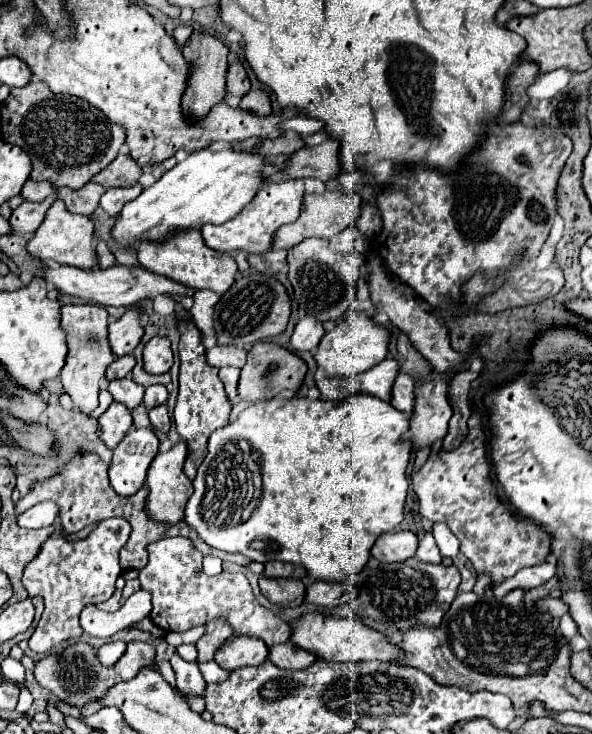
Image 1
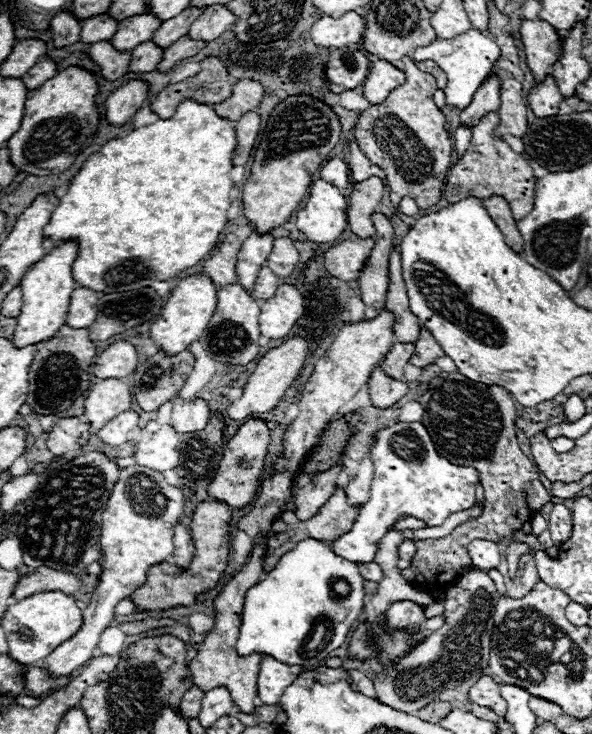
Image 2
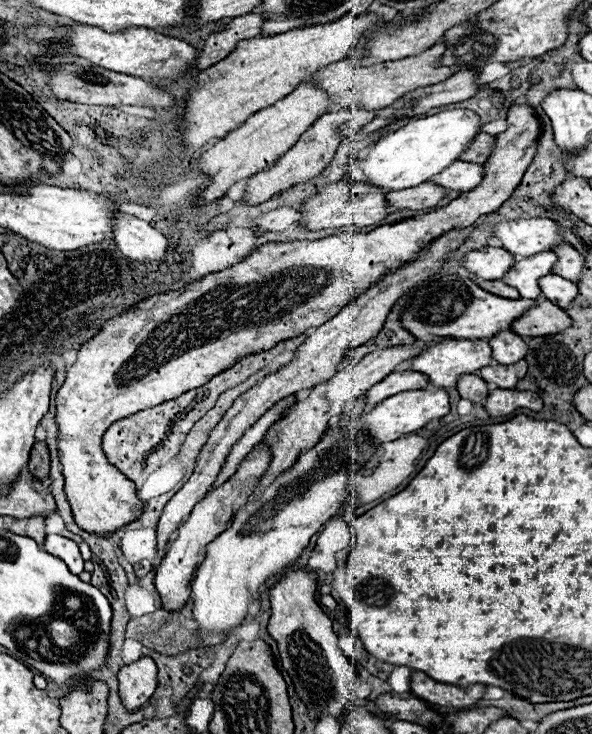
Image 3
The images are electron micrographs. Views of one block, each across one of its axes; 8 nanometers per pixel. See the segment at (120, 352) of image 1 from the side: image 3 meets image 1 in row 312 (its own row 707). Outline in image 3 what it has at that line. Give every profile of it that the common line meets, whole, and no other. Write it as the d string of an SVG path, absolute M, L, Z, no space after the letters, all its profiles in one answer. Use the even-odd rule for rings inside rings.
M140 658L118 672L120 700L128 712L142 708L156 690L156 664L152 658Z

